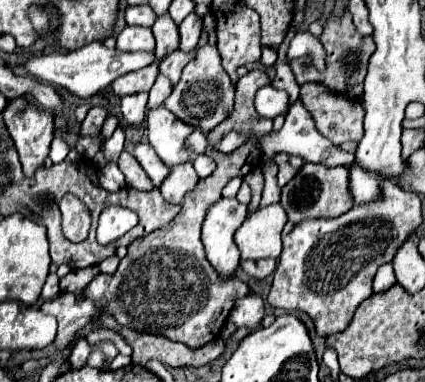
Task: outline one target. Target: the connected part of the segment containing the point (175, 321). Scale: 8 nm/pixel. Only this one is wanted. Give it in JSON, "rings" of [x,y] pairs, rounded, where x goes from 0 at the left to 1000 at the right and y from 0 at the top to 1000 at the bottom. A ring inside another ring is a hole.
{"rings":[[[591,369],[544,406],[506,401],[501,416],[511,421],[506,453],[487,469],[473,469],[464,490],[435,510],[421,563],[398,589],[304,641],[304,662],[289,673],[271,720],[228,720],[200,757],[200,783],[181,783],[167,767],[139,767],[139,777],[96,798],[96,814],[129,825],[139,846],[129,893],[106,914],[111,929],[115,919],[148,919],[191,856],[209,846],[233,851],[233,825],[224,809],[228,798],[242,798],[280,851],[299,851],[336,872],[384,877],[402,893],[435,898],[449,914],[468,914],[482,898],[511,887],[553,783],[576,777],[586,751],[548,720],[520,730],[492,694],[473,636],[473,584],[487,547],[520,521],[520,500],[539,469],[572,463],[591,442],[609,437],[614,401]],[[365,657],[407,657],[431,673],[365,673]]]}

